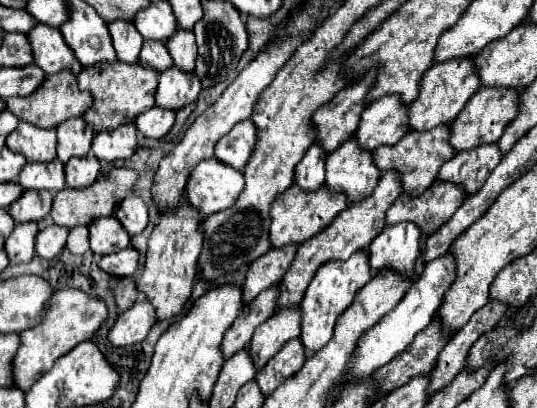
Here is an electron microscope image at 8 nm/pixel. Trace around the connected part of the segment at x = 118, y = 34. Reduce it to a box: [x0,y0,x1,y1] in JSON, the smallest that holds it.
[108,21,144,65]

